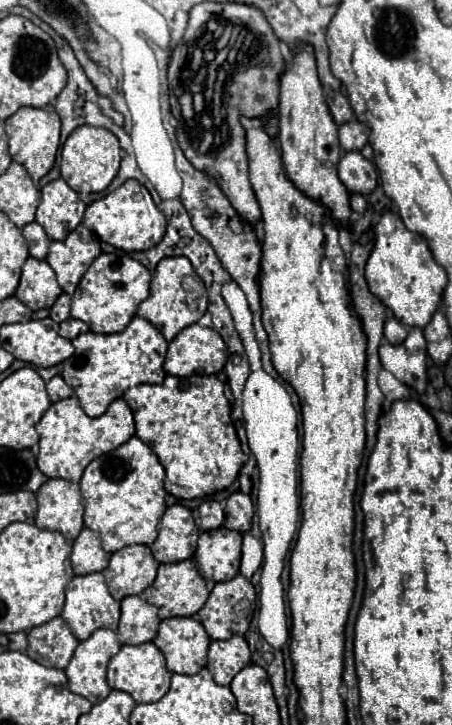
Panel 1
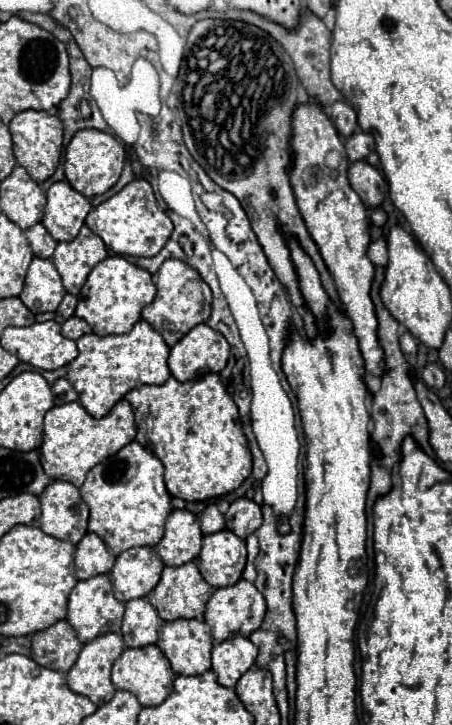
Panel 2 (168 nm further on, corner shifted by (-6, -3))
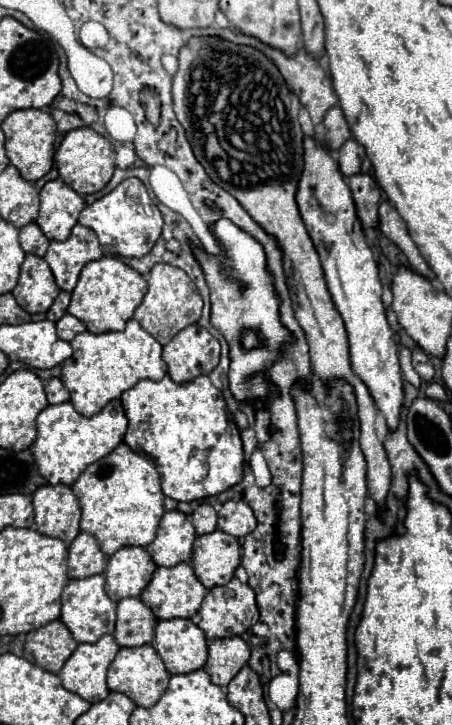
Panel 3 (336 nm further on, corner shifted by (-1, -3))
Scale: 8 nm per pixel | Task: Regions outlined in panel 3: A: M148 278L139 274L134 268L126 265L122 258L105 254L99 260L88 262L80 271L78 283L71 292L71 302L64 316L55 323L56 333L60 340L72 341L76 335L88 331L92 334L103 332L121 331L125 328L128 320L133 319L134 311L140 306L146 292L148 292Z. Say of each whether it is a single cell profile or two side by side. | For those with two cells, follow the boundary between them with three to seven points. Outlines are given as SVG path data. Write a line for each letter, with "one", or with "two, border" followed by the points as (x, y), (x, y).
A: two, border (66, 311), (75, 315), (87, 330)

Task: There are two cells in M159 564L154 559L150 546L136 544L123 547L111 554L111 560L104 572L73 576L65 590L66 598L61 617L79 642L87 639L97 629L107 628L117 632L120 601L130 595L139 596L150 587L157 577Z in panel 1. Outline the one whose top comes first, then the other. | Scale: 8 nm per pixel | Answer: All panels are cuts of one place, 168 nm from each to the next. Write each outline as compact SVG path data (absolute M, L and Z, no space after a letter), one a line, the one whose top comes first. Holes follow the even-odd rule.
M129 545L111 554L111 560L109 560L109 565L104 571L104 576L106 576L106 581L109 584L113 599L120 602L130 595L139 596L143 593L143 591L145 591L147 587L150 587L153 581L155 581L159 564L160 563L154 559L152 551L150 551L150 546L148 545Z
M104 572L73 576L72 581L67 584L65 596L61 617L69 625L71 632L79 642L87 639L97 629L107 628L117 632L120 619L120 602L115 601L111 596Z

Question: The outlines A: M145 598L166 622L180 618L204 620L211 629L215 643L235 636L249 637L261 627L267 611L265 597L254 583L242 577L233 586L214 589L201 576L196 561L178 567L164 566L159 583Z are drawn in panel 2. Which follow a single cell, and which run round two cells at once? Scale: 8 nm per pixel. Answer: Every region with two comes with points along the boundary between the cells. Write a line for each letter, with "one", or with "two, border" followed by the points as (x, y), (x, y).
A: two, border (214, 589), (206, 601), (203, 619)

